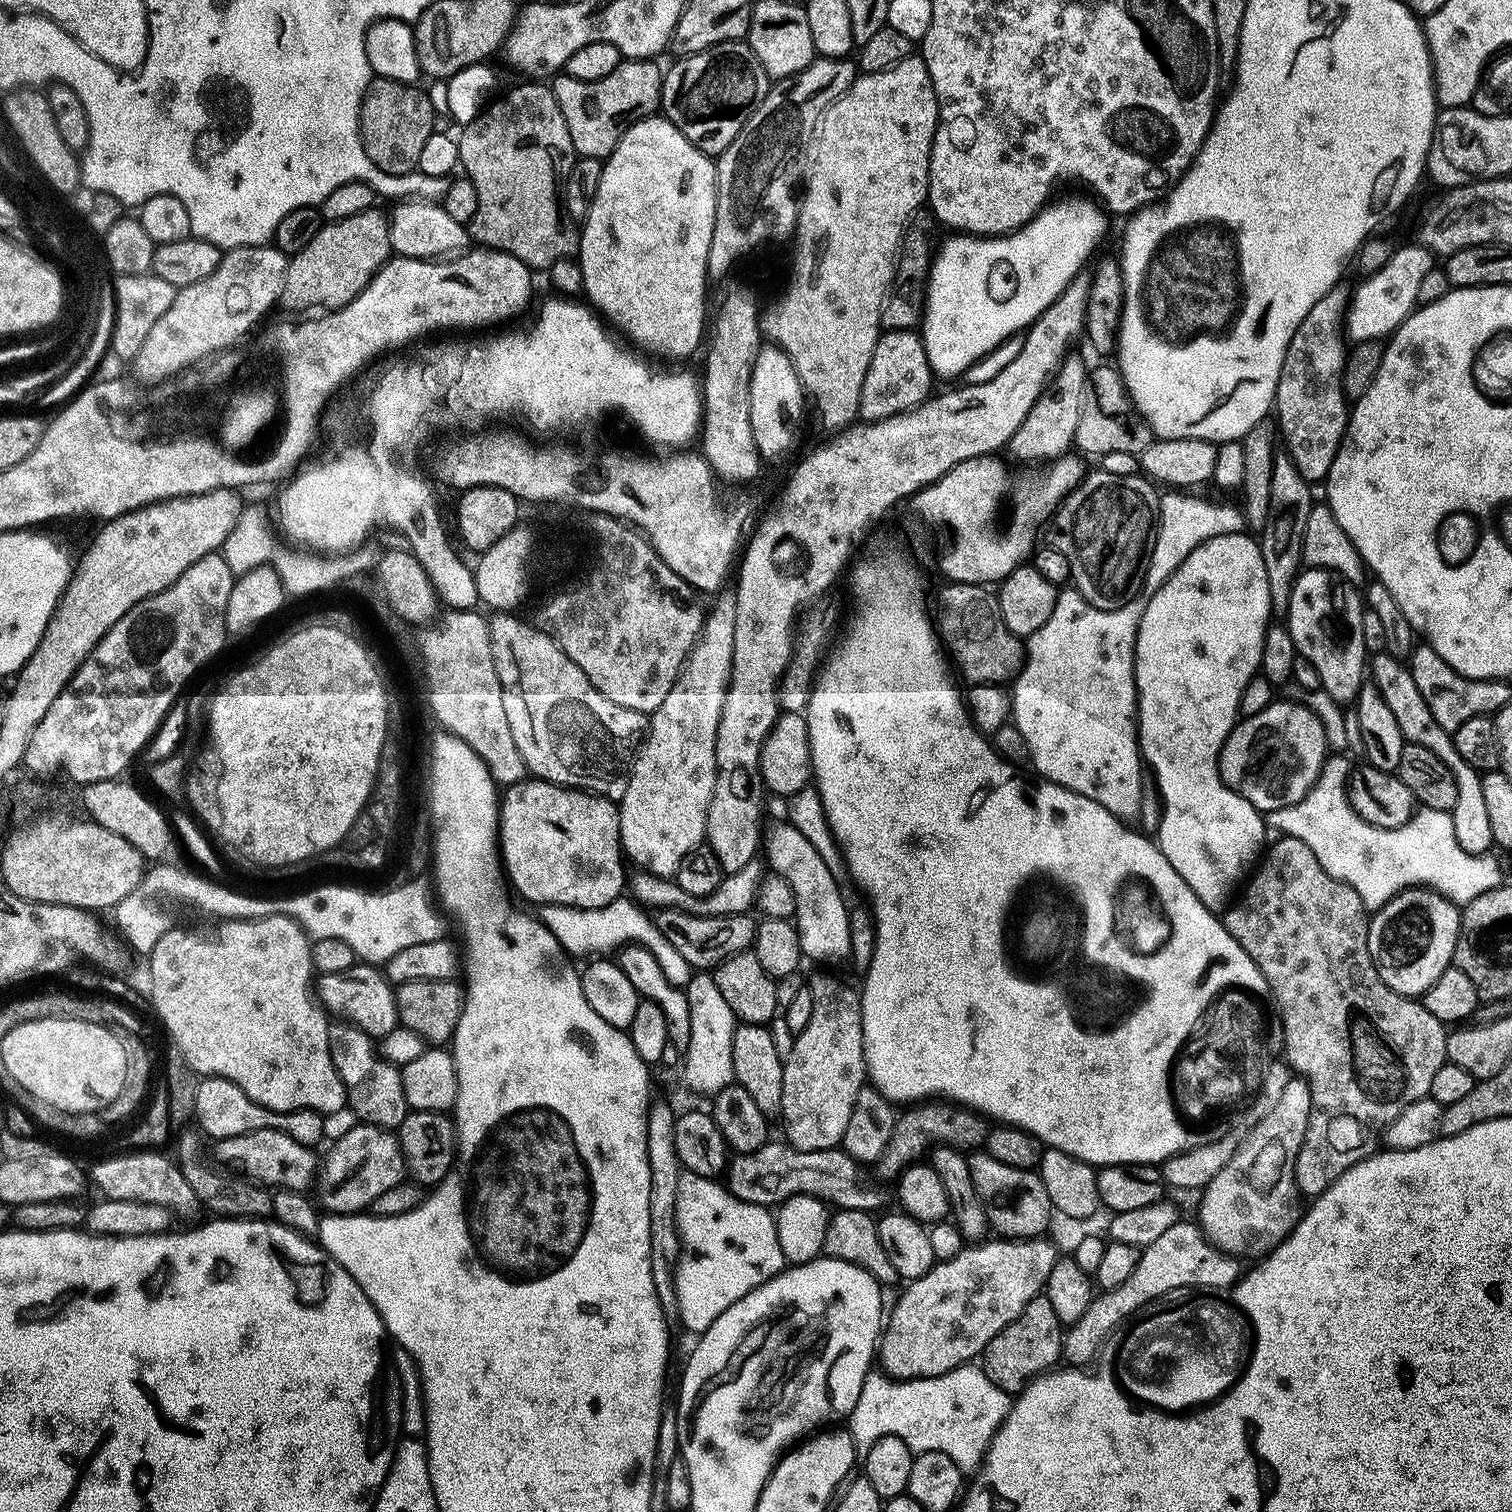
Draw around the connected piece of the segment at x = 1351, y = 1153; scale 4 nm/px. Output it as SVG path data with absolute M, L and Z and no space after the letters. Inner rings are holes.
M1280 838L1280 841L1271 848L1272 845L1263 853L1262 859L1255 869L1255 872L1257 871L1256 877L1252 881L1250 881L1251 879L1247 881L1249 884L1248 889L1244 892L1244 897L1232 909L1229 907L1223 913L1225 916L1222 916L1222 923L1224 929L1234 938L1234 942L1238 942L1238 946L1242 946L1242 950L1246 950L1246 954L1250 954L1250 958L1258 966L1258 970L1262 970L1263 980L1270 982L1271 999L1278 1009L1279 1019L1281 1021L1284 1019L1284 1052L1288 1055L1284 1056L1291 1071L1297 1077L1307 1080L1312 1091L1310 1126L1302 1150L1296 1159L1296 1181L1305 1197L1318 1198L1322 1194L1326 1194L1342 1178L1342 1174L1346 1174L1351 1168L1361 1164L1363 1160L1368 1160L1381 1151L1382 1137L1387 1133L1388 1127L1394 1122L1398 1122L1398 1118L1407 1108L1414 1106L1419 1100L1427 1100L1431 1097L1434 1078L1437 1077L1438 1070L1442 1070L1442 1066L1448 1063L1449 1029L1442 1022L1438 1022L1438 1018L1434 1018L1434 1014L1430 1014L1430 1010L1426 1010L1419 999L1403 996L1390 990L1390 986L1386 986L1382 974L1378 974L1368 945L1370 911L1363 904L1360 892L1353 885L1326 874L1322 862L1318 862L1318 858L1314 858L1314 850L1310 850L1310 846L1306 846L1306 842Z

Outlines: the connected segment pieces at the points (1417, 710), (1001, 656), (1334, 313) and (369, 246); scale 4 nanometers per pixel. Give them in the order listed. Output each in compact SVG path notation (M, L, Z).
M1391 654L1377 655L1370 664L1370 680L1380 689L1382 698L1386 698L1386 706L1390 706L1394 718L1398 718L1398 726L1405 741L1426 746L1434 754L1438 754L1438 758L1442 758L1442 762L1446 762L1446 766L1452 771L1454 807L1451 815L1458 845L1470 855L1482 856L1491 853L1494 848L1494 832L1490 830L1490 814L1486 811L1486 797L1482 795L1484 776L1472 768L1462 758L1462 754L1458 754L1453 733L1438 726L1426 698L1422 698L1422 690L1418 690L1414 682L1409 665Z
M951 583L938 596L938 618L936 626L943 643L950 648L957 671L962 672L970 686L999 684L1005 685L1019 676L1027 663L1027 647L1023 639L1014 635L1005 624L999 595L985 585Z
M1338 286L1329 296L1322 298L1314 310L1302 322L1298 334L1294 336L1288 347L1286 362L1282 370L1280 385L1276 391L1275 411L1280 411L1278 419L1282 438L1288 442L1287 455L1296 463L1296 469L1309 484L1316 486L1318 482L1327 481L1334 460L1338 458L1340 447L1344 444L1344 437L1348 434L1350 423L1350 396L1344 391L1345 372L1348 369L1350 355L1349 345L1346 343L1346 317L1350 309L1350 292L1344 286Z
M380 210L358 214L358 218L346 218L346 222L325 224L318 238L314 238L306 250L291 257L282 304L292 312L345 308L366 290L366 286L370 286L372 279L393 256L390 220Z

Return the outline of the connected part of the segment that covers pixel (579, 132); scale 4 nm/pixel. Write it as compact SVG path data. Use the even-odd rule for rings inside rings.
M625 59L602 82L582 82L567 74L557 75L551 81L552 93L558 98L558 106L562 106L577 157L607 161L633 126L661 111L666 72L658 65L656 60Z

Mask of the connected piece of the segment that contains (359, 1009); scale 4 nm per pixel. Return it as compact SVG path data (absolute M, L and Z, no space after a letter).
M360 962L357 963L355 968L346 970L346 974L321 975L318 980L318 999L333 1017L336 1015L336 1018L341 1021L351 1022L377 1042L382 1042L387 1036L394 1034L396 1028L401 1027L400 1011L396 1001L396 988L379 967L372 967L369 964Z

